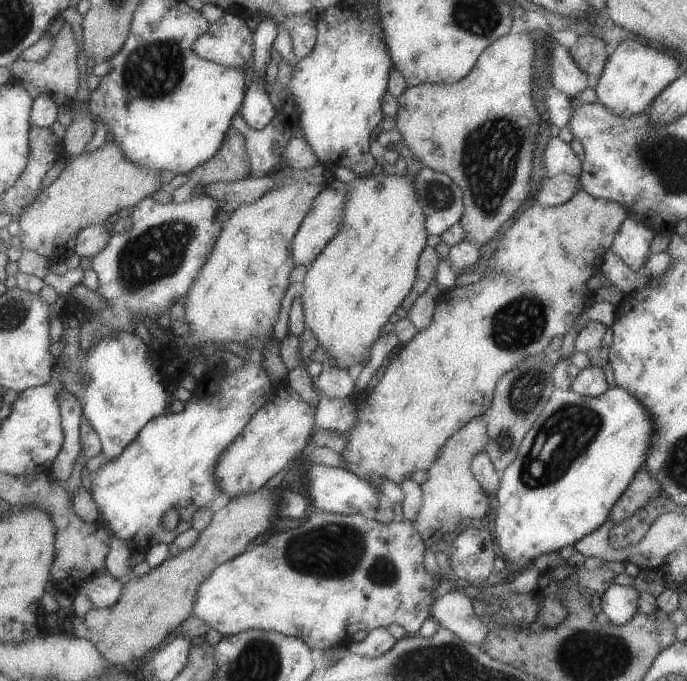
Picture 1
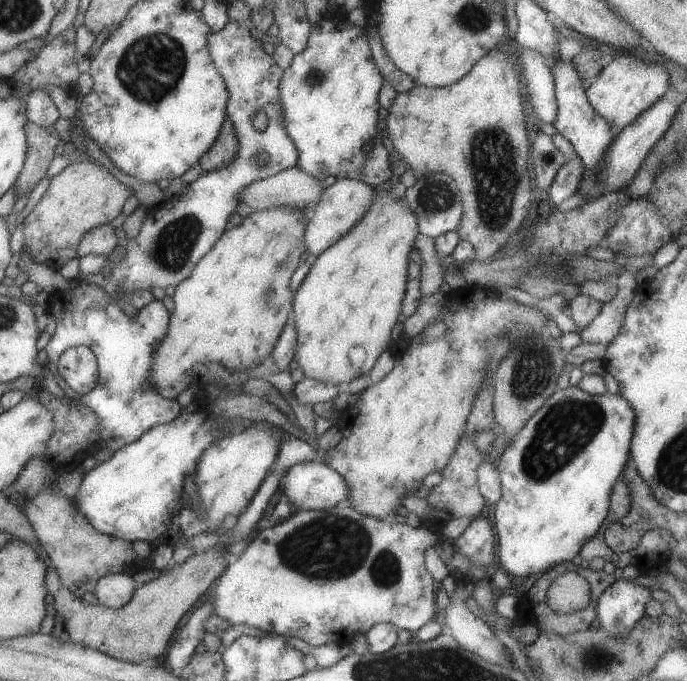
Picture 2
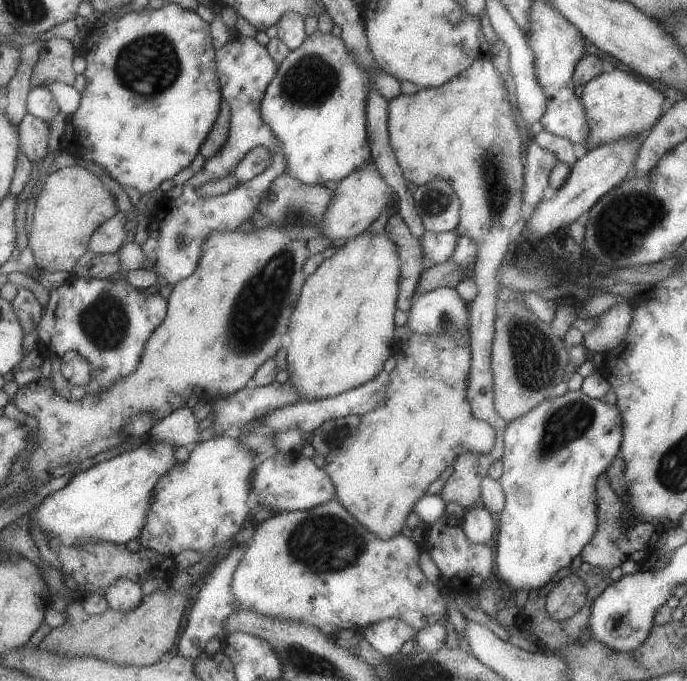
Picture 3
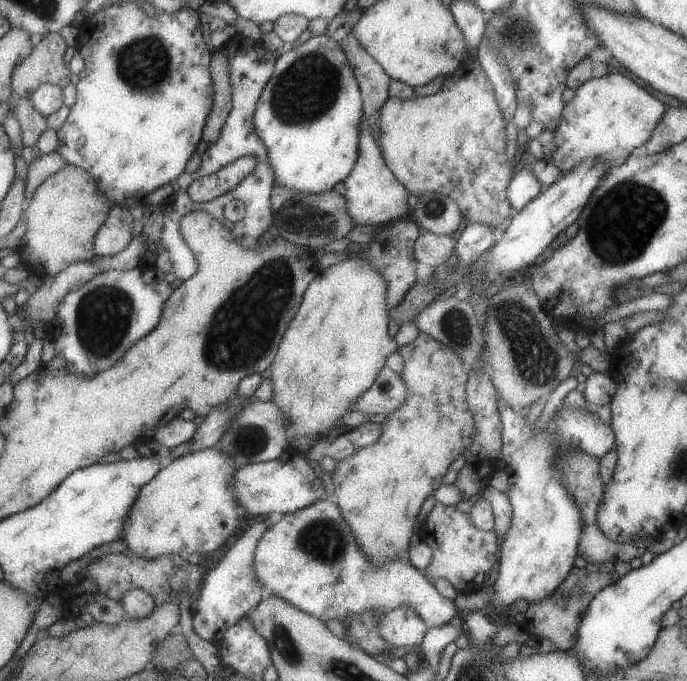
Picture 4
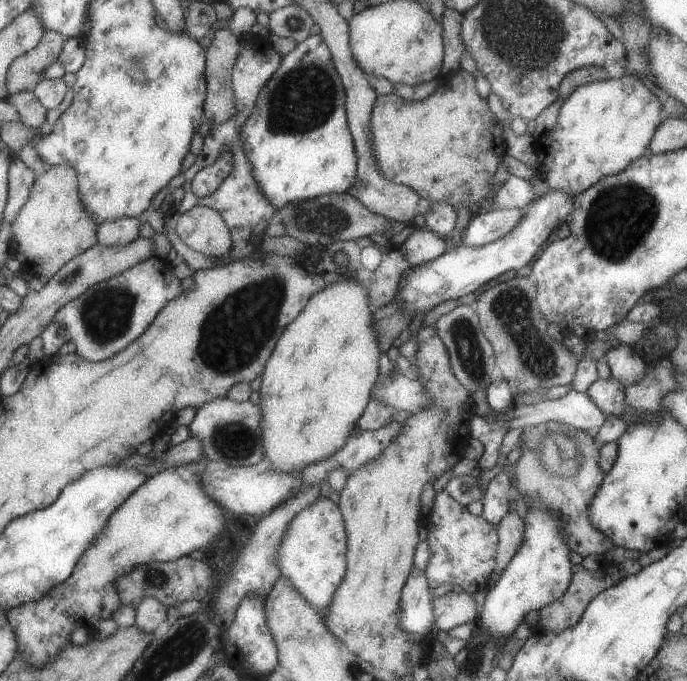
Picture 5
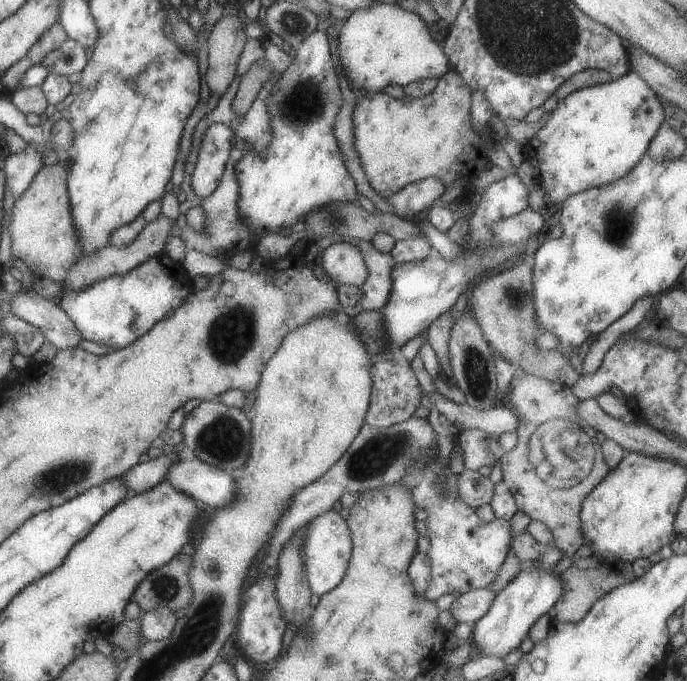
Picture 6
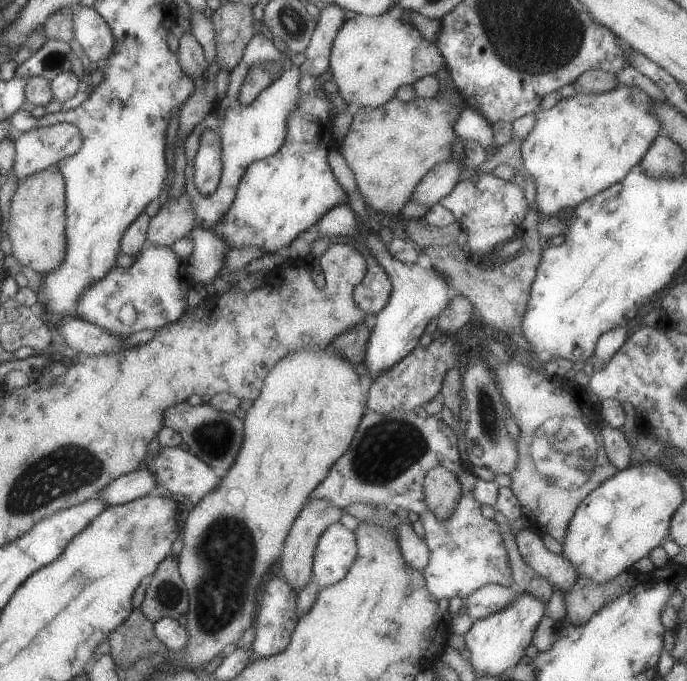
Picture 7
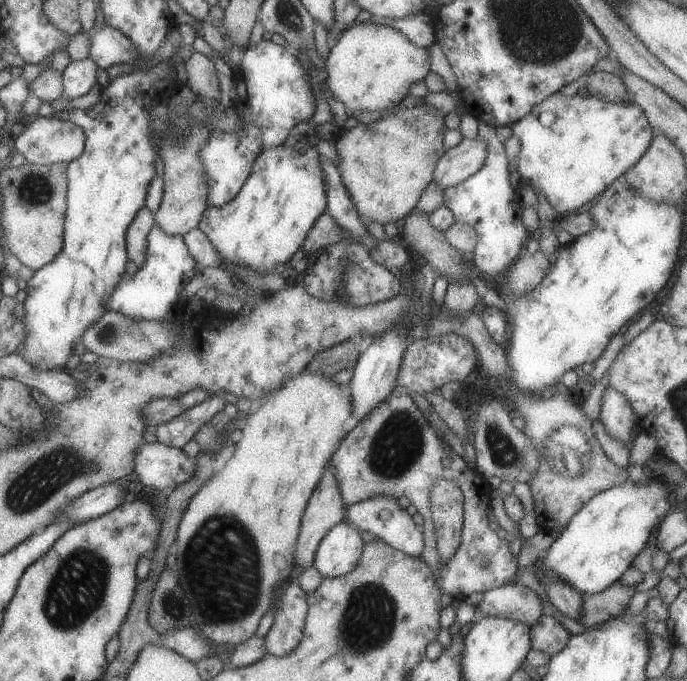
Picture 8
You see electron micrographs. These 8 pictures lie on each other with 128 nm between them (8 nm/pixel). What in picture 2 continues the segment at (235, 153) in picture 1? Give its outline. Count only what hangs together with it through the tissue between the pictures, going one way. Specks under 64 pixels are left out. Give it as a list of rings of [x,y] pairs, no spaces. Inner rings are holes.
[[[230,119],[222,123],[217,139],[210,148],[199,158],[199,164],[204,172],[213,171],[229,163],[238,150],[238,139],[235,126]]]

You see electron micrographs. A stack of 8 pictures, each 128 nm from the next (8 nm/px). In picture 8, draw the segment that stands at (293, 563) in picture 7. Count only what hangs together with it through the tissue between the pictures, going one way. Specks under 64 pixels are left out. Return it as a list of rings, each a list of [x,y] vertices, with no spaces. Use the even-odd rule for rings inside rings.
[[[330,462],[326,465],[326,468],[322,473],[322,478],[318,481],[316,488],[313,490],[301,520],[299,537],[295,548],[297,573],[314,566],[315,554],[320,541],[335,524],[344,520],[344,515],[346,514],[345,509],[346,504],[343,501],[339,489],[335,468],[333,467],[332,462]]]

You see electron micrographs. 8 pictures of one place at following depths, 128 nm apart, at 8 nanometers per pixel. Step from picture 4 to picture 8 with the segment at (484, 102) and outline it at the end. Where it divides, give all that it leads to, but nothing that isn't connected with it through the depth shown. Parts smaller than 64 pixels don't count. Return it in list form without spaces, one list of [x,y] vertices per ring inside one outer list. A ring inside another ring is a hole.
[[[428,104],[411,109],[397,110],[385,115],[378,122],[360,123],[358,126],[337,132],[334,143],[337,156],[334,159],[339,168],[342,182],[353,200],[358,216],[366,228],[371,223],[380,226],[404,218],[418,204],[424,189],[433,181],[437,162],[444,154],[444,134],[447,130],[444,114],[431,112]]]

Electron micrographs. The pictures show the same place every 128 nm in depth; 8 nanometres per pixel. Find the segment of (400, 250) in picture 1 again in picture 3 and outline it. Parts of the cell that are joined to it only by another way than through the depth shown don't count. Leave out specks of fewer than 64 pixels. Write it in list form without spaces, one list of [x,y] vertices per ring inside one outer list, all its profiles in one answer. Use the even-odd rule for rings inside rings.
[[[385,230],[382,234],[358,236],[330,251],[326,260],[307,277],[289,320],[291,345],[286,348],[288,383],[298,391],[300,401],[330,398],[372,380],[382,372],[386,360],[395,354],[394,312],[399,293],[400,261],[396,242]]]

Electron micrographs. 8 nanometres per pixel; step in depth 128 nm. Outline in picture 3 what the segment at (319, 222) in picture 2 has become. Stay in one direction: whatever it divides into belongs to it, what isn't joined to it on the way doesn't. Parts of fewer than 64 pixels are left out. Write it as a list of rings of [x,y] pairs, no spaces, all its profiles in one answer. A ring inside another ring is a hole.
[[[366,161],[346,178],[343,178],[333,192],[332,200],[323,218],[323,236],[332,240],[356,237],[364,233],[384,210],[396,203],[394,189],[383,179],[377,164]]]

